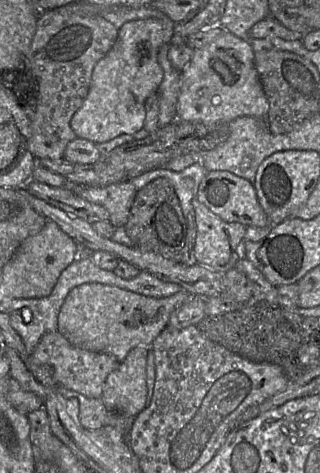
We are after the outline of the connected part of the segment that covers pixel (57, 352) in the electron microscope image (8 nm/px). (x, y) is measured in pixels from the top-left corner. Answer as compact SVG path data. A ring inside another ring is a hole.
M58 331L45 333L29 359L39 366L48 366L56 385L78 392L88 398L101 398L108 375L120 364L120 361L111 354L92 352L72 345Z

